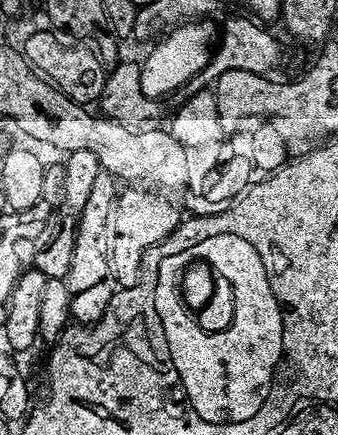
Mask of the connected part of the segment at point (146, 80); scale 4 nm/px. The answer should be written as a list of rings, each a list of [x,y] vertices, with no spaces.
[[[211,17],[189,20],[177,25],[164,34],[140,64],[141,91],[151,100],[170,96],[177,88],[185,85],[187,79],[204,69],[211,61],[211,55],[218,44],[220,28]]]

